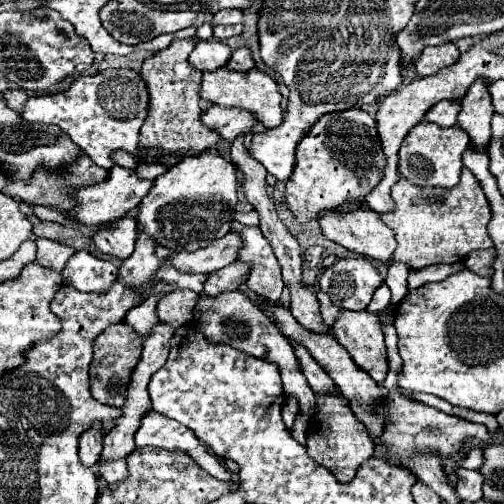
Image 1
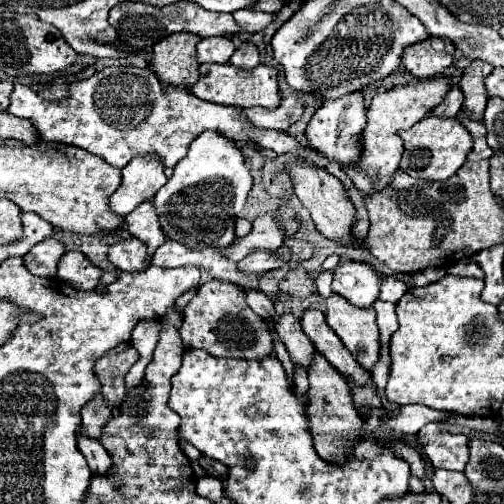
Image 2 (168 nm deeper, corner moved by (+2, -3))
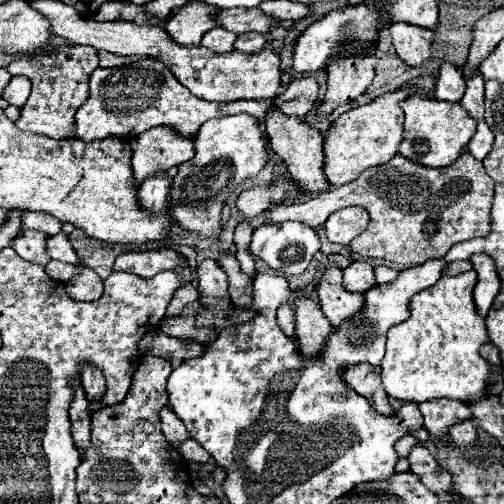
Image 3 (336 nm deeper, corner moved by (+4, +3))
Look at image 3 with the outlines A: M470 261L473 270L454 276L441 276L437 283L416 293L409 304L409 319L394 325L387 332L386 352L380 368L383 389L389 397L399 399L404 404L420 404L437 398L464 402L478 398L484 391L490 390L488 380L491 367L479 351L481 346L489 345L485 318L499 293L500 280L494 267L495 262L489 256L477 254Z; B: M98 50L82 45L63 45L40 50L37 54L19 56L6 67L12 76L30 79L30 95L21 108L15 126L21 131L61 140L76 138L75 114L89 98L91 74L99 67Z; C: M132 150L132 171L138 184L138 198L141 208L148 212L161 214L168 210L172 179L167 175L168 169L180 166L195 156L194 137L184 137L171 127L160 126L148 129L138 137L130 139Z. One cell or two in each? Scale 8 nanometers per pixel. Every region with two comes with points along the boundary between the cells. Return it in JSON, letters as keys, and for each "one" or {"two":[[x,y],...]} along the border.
{"A":{"two":[[473,269],[476,273],[476,282],[472,291],[472,300],[476,312],[484,318]]},"B":"one","C":{"two":[[165,171],[153,172],[138,184]]}}

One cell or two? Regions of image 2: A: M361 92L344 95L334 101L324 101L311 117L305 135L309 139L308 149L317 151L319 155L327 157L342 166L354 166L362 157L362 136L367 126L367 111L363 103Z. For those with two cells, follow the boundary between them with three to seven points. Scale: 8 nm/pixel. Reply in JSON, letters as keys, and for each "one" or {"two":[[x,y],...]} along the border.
{"A":"one"}

